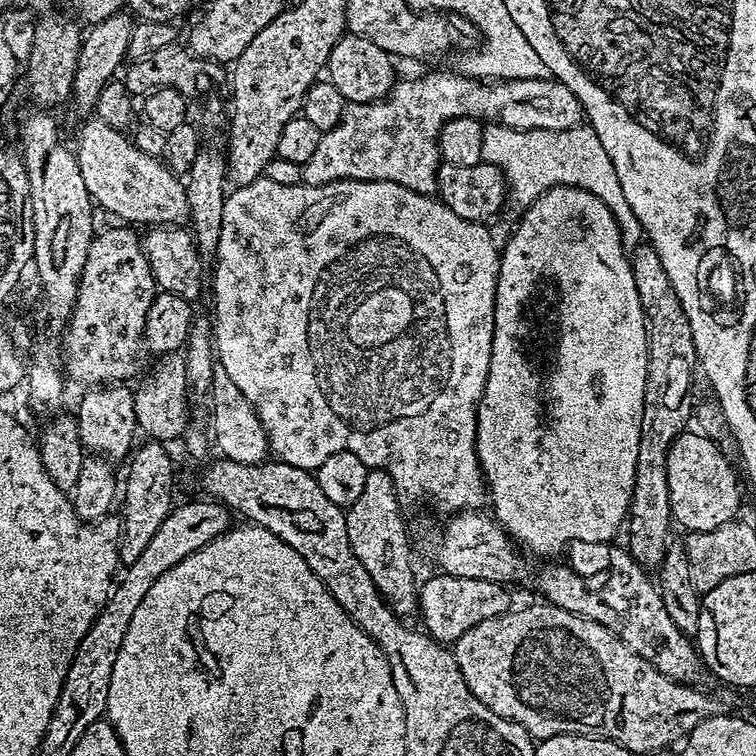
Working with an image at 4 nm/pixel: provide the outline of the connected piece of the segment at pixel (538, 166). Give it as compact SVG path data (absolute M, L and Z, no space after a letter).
M488 124L484 129L482 138L482 161L493 164L500 168L501 174L507 184L507 207L523 210L539 198L546 190L557 188L558 186L570 186L571 188L581 188L594 198L602 198L606 206L614 214L614 218L620 227L620 237L625 249L631 250L642 243L642 233L638 218L634 218L634 210L630 206L626 194L622 190L622 182L618 182L618 173L614 170L614 162L610 162L610 154L606 154L605 147L602 146L598 134L590 126L571 128L570 130L518 130L517 128L504 128L501 124Z

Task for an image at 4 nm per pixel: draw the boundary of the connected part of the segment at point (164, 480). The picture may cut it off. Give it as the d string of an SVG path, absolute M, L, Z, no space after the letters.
M149 439L146 444L131 453L128 464L128 481L122 484L122 531L120 534L120 564L127 566L138 562L142 550L150 546L150 538L158 534L158 526L166 522L174 507L172 487L176 484L176 468L172 465L172 456L168 448L159 440Z

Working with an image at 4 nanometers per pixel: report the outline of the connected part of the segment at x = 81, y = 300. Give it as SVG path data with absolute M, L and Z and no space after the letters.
M116 227L120 228L108 228L101 236L99 233L92 237L76 306L62 337L64 372L71 383L73 380L76 384L88 384L84 386L120 386L132 382L128 380L135 381L142 372L140 367L146 357L146 318L150 314L150 306L157 298L158 287L148 257L142 251L141 237L136 237L131 227Z

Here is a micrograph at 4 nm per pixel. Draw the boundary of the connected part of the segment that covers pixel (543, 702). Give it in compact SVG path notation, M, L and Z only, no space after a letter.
M547 602L539 603L532 604L529 608L518 609L519 607L517 607L515 610L509 610L509 612L502 614L498 618L490 618L486 622L478 622L478 626L466 630L466 634L462 634L462 638L458 638L454 645L456 661L462 670L462 678L466 678L466 686L470 686L473 694L486 706L490 706L490 710L494 710L499 716L506 718L510 722L522 725L537 741L548 740L552 736L579 734L582 736L596 736L600 740L613 740L614 743L621 744L630 754L636 754L636 752L660 752L663 748L670 747L671 744L677 743L676 745L679 745L681 741L692 733L694 726L698 726L698 722L702 722L711 716L721 715L722 708L720 708L718 697L708 697L700 689L700 686L681 684L679 680L662 674L653 664L646 662L638 654L634 654L634 650L630 650L630 646L626 646L626 642L622 642L610 630L606 630L606 626L602 626L585 616L574 614L570 610L562 610L553 604Z

